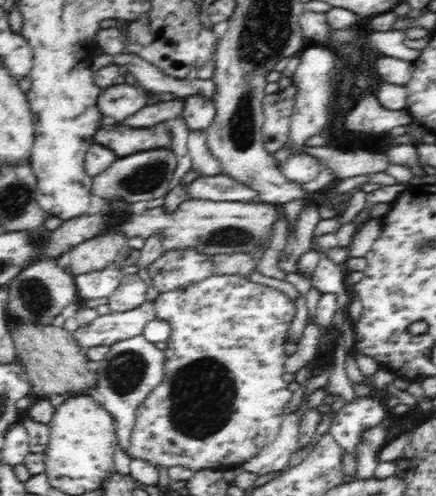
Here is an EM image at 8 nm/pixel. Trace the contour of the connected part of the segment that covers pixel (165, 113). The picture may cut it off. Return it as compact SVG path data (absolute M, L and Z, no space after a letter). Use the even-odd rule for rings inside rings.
M176 97L171 101L162 101L154 105L146 105L136 114L120 121L119 124L125 124L130 128L148 128L161 122L172 123L175 118L181 116L184 110L185 97Z

